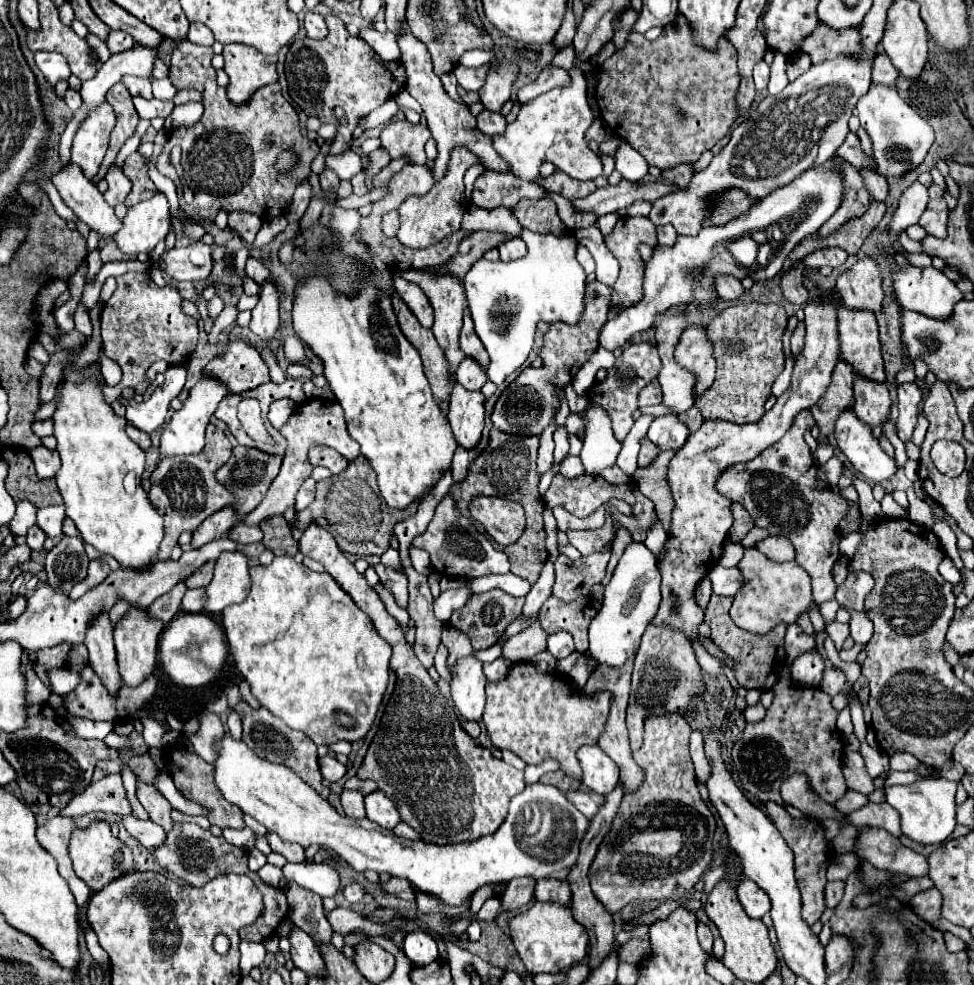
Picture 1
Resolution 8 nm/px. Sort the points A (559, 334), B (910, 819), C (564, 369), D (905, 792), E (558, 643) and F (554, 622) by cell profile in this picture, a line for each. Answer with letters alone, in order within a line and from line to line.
A C
B D
E
F

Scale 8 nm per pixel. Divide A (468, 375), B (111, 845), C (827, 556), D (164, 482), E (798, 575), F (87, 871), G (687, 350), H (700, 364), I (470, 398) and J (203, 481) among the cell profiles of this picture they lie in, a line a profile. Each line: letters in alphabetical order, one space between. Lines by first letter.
A
B F
C
D J
E
G H
I

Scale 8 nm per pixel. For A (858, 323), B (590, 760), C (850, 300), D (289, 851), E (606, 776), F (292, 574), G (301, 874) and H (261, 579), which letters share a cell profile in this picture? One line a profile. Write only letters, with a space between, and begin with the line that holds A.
A
B E
C
D
F H
G

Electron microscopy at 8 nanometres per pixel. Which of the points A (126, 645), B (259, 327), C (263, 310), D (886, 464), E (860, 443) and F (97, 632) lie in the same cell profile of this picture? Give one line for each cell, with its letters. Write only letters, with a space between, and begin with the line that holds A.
A
B C
D E
F

